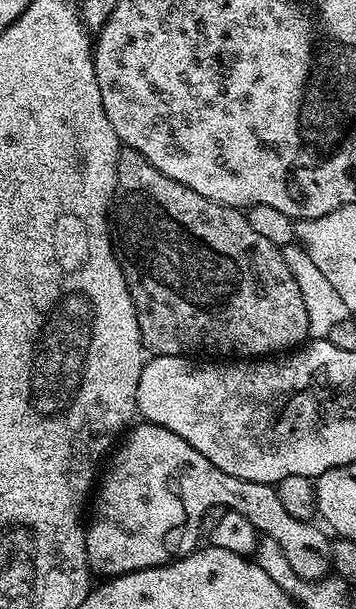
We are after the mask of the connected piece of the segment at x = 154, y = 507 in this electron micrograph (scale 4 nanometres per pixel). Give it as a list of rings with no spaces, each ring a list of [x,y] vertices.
[[[138,424],[127,429],[118,447],[111,453],[107,461],[108,469],[106,464],[102,472],[104,485],[101,488],[99,485],[94,492],[94,503],[90,508],[90,519],[87,521],[84,537],[88,566],[95,575],[97,572],[100,578],[111,578],[124,572],[157,568],[172,563],[174,558],[197,551],[196,539],[202,536],[204,512],[210,510],[210,506],[242,514],[242,518],[246,518],[255,526],[257,533],[266,534],[268,538],[278,542],[282,553],[286,554],[286,559],[290,562],[291,569],[299,578],[320,580],[332,572],[332,540],[329,533],[319,523],[292,517],[282,507],[273,485],[246,482],[246,478],[234,478],[234,474],[218,470],[218,466],[214,466],[210,458],[198,454],[198,450],[194,450],[190,442],[178,438],[178,434],[157,424]]]

